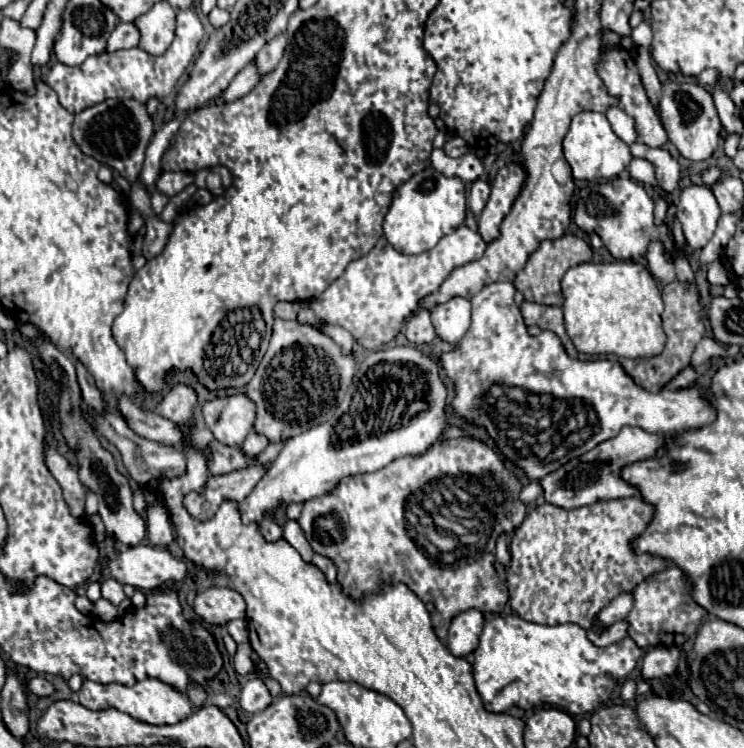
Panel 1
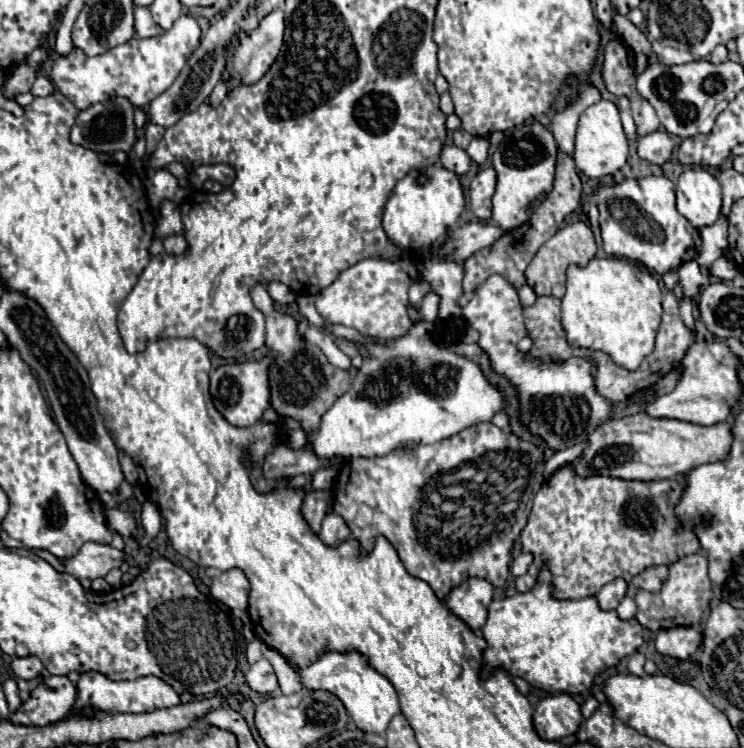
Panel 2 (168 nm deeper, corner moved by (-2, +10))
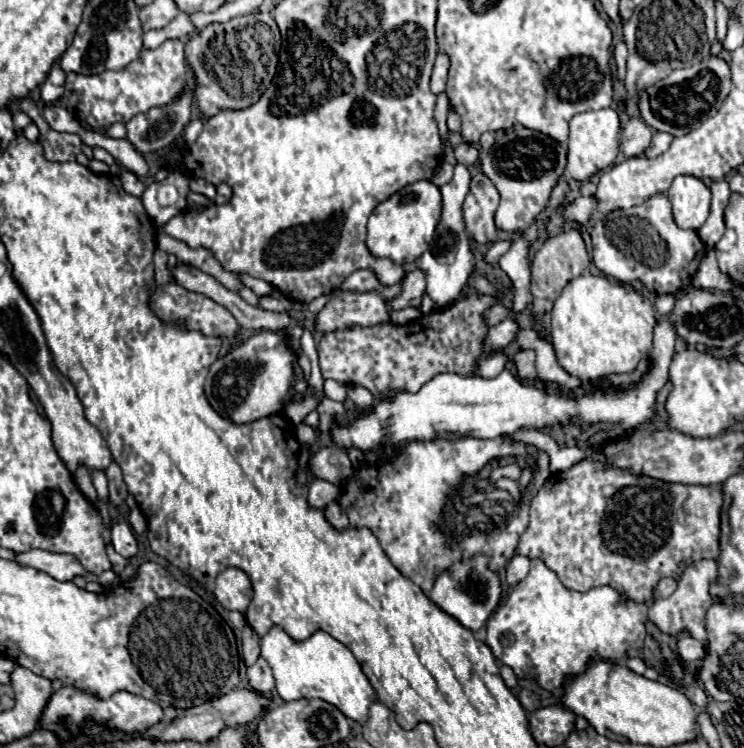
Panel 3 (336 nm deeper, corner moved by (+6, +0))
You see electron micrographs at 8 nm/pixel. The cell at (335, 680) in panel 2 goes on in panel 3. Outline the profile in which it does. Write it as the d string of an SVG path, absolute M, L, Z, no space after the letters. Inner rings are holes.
M272 627L268 635L262 637L262 657L272 667L276 691L284 701L318 697L338 707L348 719L354 719L356 723L368 721L368 707L376 701L376 691L370 685L368 677L362 673L350 649L328 633L318 631L304 643L296 643L280 627Z

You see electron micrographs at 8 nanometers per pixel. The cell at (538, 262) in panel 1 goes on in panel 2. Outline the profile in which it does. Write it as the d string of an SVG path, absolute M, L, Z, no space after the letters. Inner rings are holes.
M582 221L578 223L570 223L564 225L562 229L556 231L556 235L552 239L548 239L536 253L536 257L532 259L532 263L526 269L526 279L528 285L536 291L536 295L552 295L552 297L562 297L566 291L566 269L570 265L578 265L584 267L592 257L596 255L596 241L594 235L590 231L588 225L584 225Z

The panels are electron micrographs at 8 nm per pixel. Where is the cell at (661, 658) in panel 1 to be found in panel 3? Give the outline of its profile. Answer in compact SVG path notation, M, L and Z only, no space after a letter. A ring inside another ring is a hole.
M684 635L684 637L680 637L678 643L676 643L676 653L678 653L684 661L696 661L696 659L702 659L702 657L704 657L706 647L704 647L704 643L696 641L694 637Z

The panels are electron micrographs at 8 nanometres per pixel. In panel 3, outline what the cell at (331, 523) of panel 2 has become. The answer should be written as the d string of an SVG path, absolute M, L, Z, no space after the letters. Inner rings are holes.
M330 503L326 509L324 509L324 515L326 515L326 521L336 529L336 531L344 531L348 529L348 517L346 513L340 509L338 503Z

